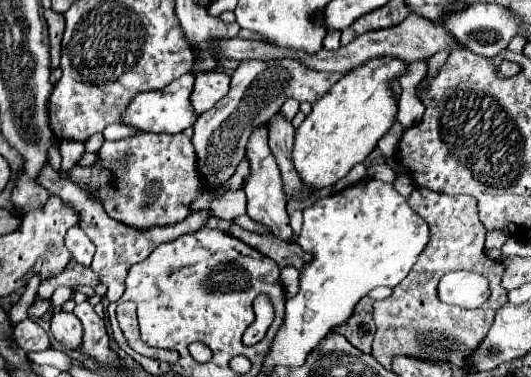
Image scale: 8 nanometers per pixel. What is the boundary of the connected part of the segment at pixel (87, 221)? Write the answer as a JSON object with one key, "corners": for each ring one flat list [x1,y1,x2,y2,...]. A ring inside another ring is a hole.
{"corners":[[52,167,42,169,42,175,38,177,38,181,50,191,50,195,60,195,64,201,68,201,82,215,80,227,86,231,90,241,96,245,96,255,92,259,92,271,100,277,100,285,104,285,108,289,106,299,110,303,114,303,122,297,124,277,134,263,140,263,142,259,146,259,160,243,166,243,166,241,178,239,180,235,194,233,194,231,202,229,206,225,206,221,212,217,210,211,196,211,196,213,190,213,190,217,186,217,184,221,178,221,174,225,156,225,154,229,130,229,130,225,122,225,120,221,114,221,110,215,106,215,100,203,88,199,80,187,76,187,68,179,62,179]]}

